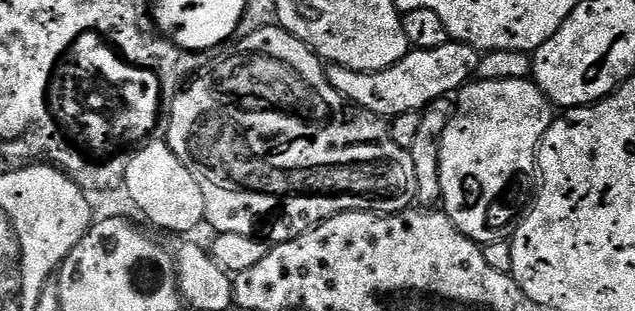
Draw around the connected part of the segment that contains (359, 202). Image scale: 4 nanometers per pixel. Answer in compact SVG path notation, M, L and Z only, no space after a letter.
M280 26L260 29L254 34L249 34L248 37L242 38L235 48L222 53L212 63L199 69L198 75L193 77L174 99L170 125L164 140L176 154L176 158L184 162L188 174L196 178L196 186L200 186L200 194L204 194L205 223L211 224L215 233L257 236L271 245L283 244L292 238L303 236L310 229L336 214L345 212L393 214L407 211L415 203L416 166L412 166L410 149L401 148L396 146L396 142L392 142L390 129L383 117L358 108L345 100L330 85L330 80L326 77L326 68L317 54L307 44L300 42L300 38L285 32Z

